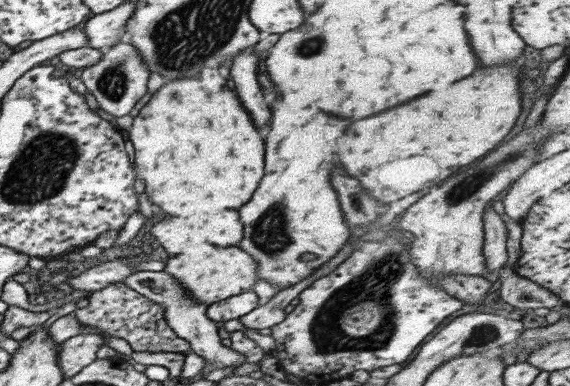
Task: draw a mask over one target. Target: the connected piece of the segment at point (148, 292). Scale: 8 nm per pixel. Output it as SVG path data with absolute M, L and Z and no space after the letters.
M137 271L128 276L124 283L130 289L141 293L144 297L159 303L164 310L164 319L167 324L176 332L178 337L187 339L191 345L190 351L203 357L208 363L213 363L218 368L236 367L245 361L245 355L224 346L218 336L216 322L207 316L207 305L197 302L181 283L174 277L170 277L164 271Z

